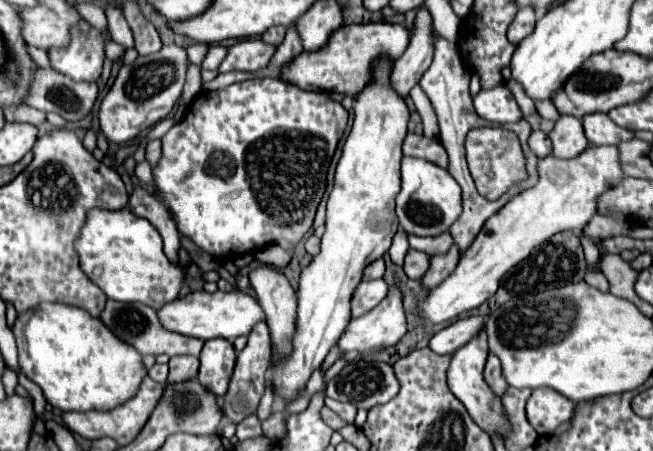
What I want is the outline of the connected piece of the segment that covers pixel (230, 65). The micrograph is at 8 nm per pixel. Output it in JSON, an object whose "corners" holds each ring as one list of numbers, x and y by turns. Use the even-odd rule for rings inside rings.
{"corners":[[263,40,237,42,235,46,229,48,227,58,219,66,219,72,229,72,229,70,255,72,255,70,261,70,269,64,275,50,277,48,273,48,271,44,265,44]]}

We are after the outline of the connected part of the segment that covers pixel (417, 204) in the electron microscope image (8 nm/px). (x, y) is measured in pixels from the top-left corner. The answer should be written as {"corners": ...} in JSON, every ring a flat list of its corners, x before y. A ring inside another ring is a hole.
{"corners":[[403,156,401,160,401,176,401,192,397,194,397,218,401,228,415,236,439,236,447,232,461,214,461,188,453,176,437,164,411,156]]}

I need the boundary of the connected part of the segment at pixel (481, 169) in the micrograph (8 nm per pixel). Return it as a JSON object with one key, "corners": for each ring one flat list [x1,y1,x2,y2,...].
{"corners":[[481,128,467,134,467,160,471,178,475,180,477,192,487,200,497,200,509,186,521,182,525,176,525,158,515,132,505,128]]}

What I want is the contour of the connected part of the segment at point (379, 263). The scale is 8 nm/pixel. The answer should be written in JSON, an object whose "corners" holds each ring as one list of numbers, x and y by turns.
{"corners":[[379,258,375,262,371,262,365,272,363,272,363,280,375,280,375,278,381,278,385,272,385,262]]}

